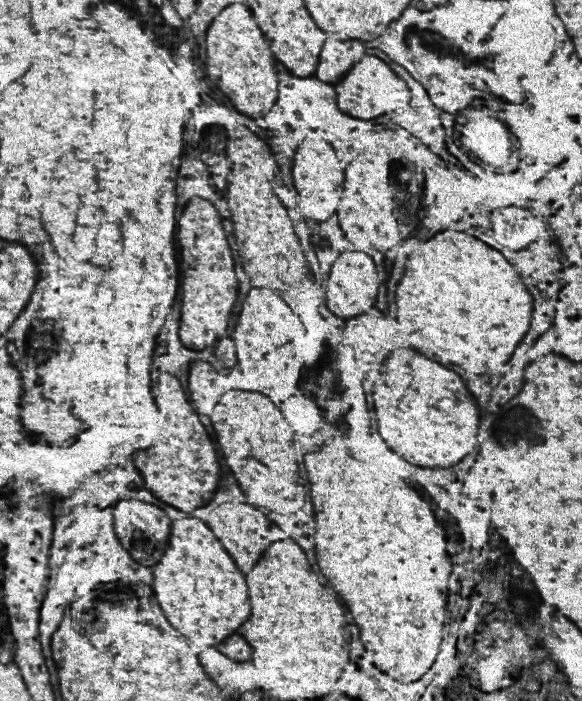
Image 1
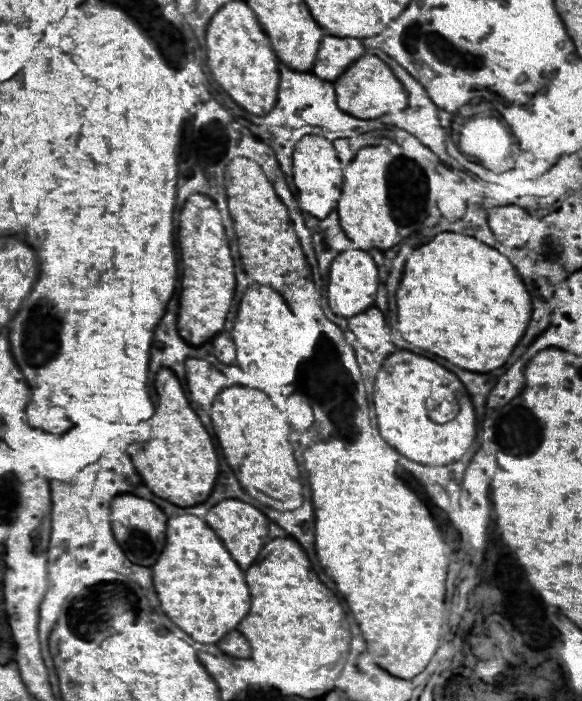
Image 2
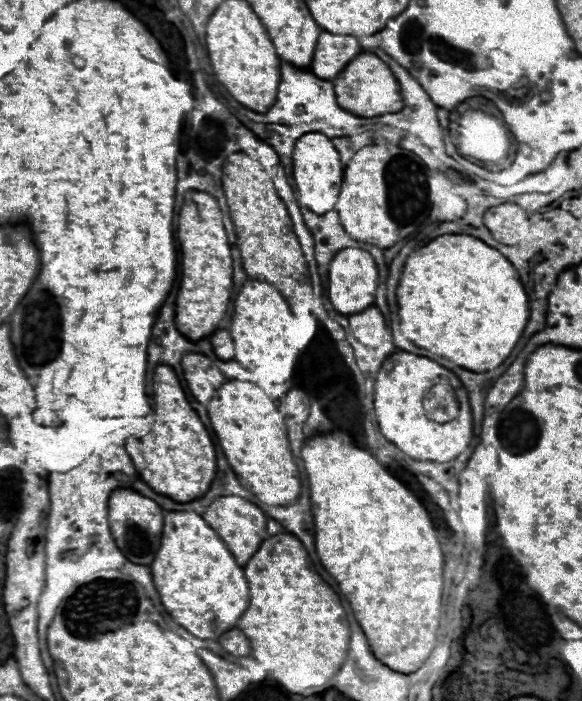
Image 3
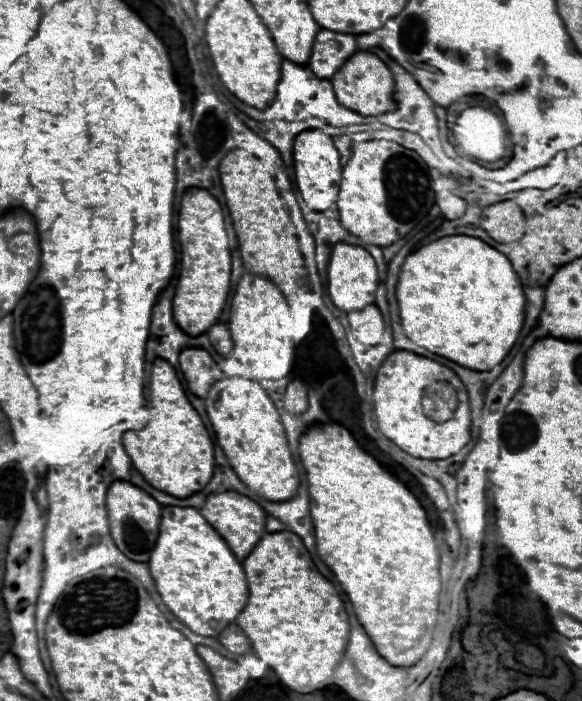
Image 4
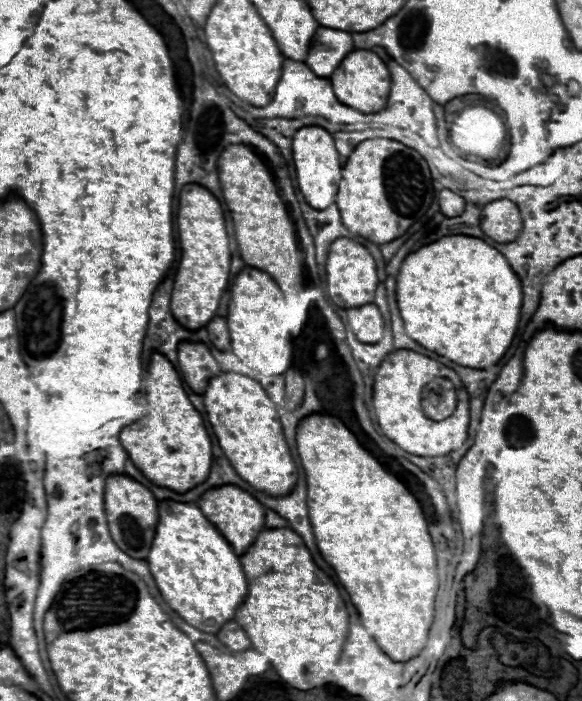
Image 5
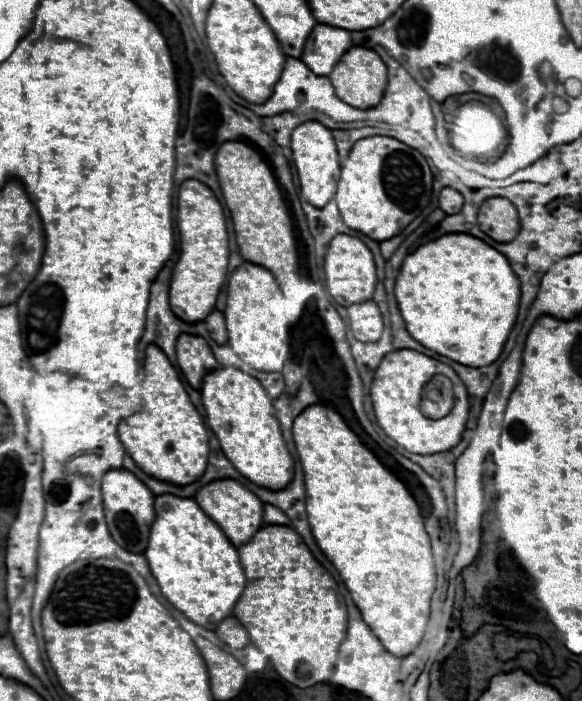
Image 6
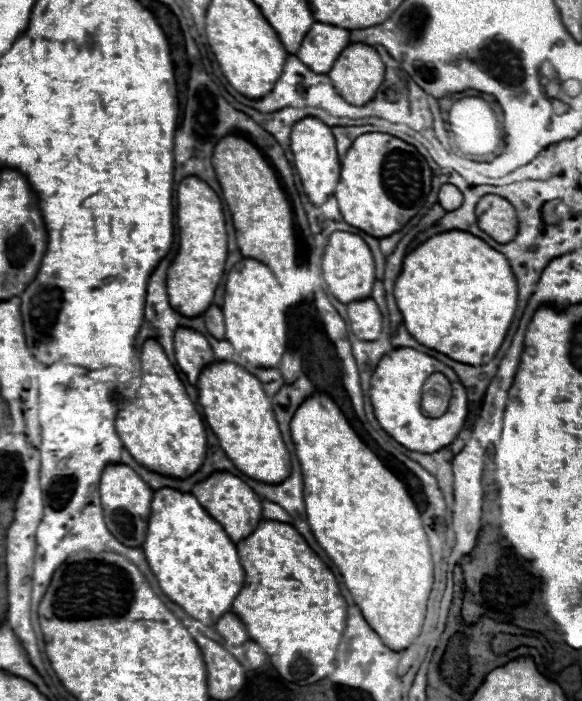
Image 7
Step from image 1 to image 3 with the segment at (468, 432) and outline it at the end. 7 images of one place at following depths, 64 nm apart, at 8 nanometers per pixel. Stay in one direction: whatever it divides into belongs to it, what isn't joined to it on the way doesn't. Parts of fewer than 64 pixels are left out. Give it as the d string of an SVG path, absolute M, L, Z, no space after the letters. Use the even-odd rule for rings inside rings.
M396 352L384 360L374 384L374 410L380 434L414 460L450 462L460 452L464 452L472 440L472 408L464 386L460 384L454 372L442 368L438 362L424 356L416 356L410 352ZM432 378L448 380L456 390L460 412L452 422L436 424L426 418L426 412L422 412L424 392L426 386L430 386Z

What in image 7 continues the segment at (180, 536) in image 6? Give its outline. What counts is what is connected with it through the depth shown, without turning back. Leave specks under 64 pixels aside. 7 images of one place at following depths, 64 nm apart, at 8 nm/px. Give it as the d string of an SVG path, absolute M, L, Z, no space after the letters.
M172 488L154 492L148 540L142 550L162 592L194 620L214 626L232 610L232 602L244 586L244 568L236 544L192 494L182 494Z

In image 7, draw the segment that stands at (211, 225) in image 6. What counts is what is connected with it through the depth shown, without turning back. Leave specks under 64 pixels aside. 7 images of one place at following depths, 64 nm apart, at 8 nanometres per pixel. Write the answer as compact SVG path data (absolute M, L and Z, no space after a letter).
M188 176L178 184L178 230L180 230L180 252L176 262L168 270L168 298L170 306L188 318L200 316L208 310L214 300L214 292L224 276L228 256L228 234L220 198L200 178Z

